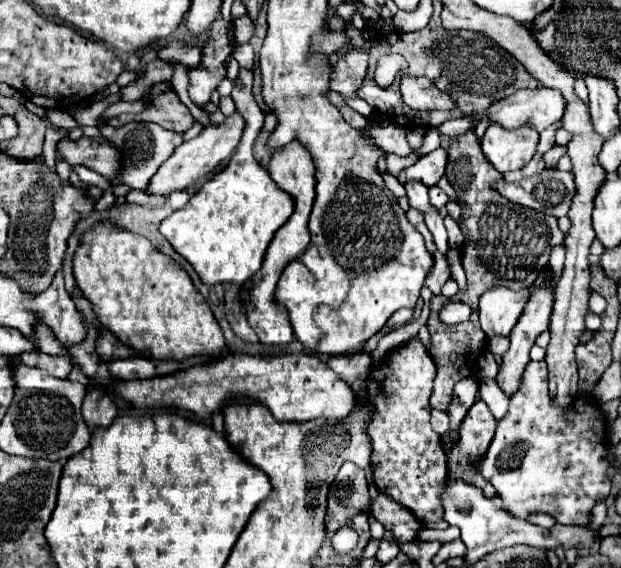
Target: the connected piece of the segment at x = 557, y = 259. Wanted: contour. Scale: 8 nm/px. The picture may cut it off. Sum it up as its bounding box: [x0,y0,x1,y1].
[549,246,565,279]

